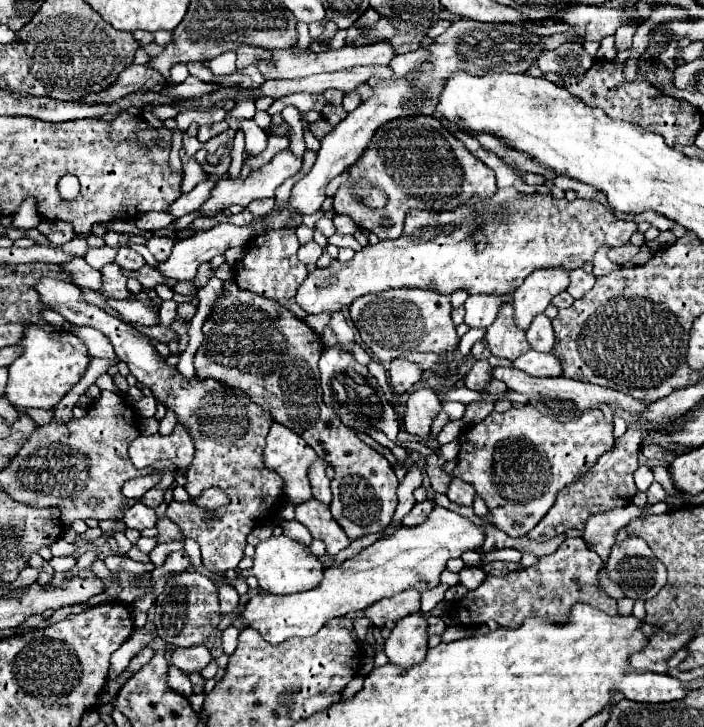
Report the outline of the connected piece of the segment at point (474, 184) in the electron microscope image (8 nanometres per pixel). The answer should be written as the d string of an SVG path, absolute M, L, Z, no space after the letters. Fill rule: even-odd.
M403 117L387 123L375 133L363 157L349 171L349 181L341 185L333 197L333 211L349 215L361 229L375 233L379 239L397 239L403 231L407 211L453 211L463 207L469 199L489 199L497 191L495 173L477 161L461 141L457 141L435 117ZM367 181L387 195L387 205L371 209L353 193L355 183ZM381 217L393 221L391 229L381 229Z

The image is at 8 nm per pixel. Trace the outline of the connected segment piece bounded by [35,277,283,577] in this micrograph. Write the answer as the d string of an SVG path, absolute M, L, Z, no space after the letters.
M43 277L35 283L35 291L41 297L41 303L49 309L63 315L73 325L87 325L111 341L115 355L119 361L125 361L131 373L137 377L141 385L147 385L153 395L165 403L165 407L173 409L177 419L189 429L195 443L195 459L187 469L187 493L191 499L199 497L207 487L221 487L231 497L231 507L219 509L215 521L205 521L203 509L193 503L177 503L171 501L167 509L167 517L173 519L181 533L189 539L195 539L201 545L203 553L203 569L211 575L225 577L229 569L237 569L243 559L243 549L247 545L247 535L251 529L275 517L277 505L283 499L283 481L277 473L263 467L261 449L265 443L265 435L269 425L273 423L271 415L263 411L259 405L251 403L241 391L233 391L221 385L215 379L197 379L185 381L175 367L167 367L165 361L157 355L151 341L141 335L135 327L121 323L101 307L89 305L81 289L73 283L65 283L61 279Z

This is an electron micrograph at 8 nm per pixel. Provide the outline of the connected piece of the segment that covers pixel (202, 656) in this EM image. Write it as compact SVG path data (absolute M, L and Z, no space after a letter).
M205 645L199 647L183 647L183 649L175 649L171 655L171 665L181 669L183 673L201 673L201 669L207 667L207 663L211 661L211 653Z

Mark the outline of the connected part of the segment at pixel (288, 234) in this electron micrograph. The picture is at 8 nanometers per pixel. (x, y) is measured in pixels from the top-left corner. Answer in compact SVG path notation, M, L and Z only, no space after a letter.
M293 229L267 231L255 237L247 245L245 257L235 265L237 287L245 291L253 291L273 301L291 301L297 295L297 287L303 283L303 279L307 279L307 269L303 263L299 263L297 249L299 249L299 241Z

